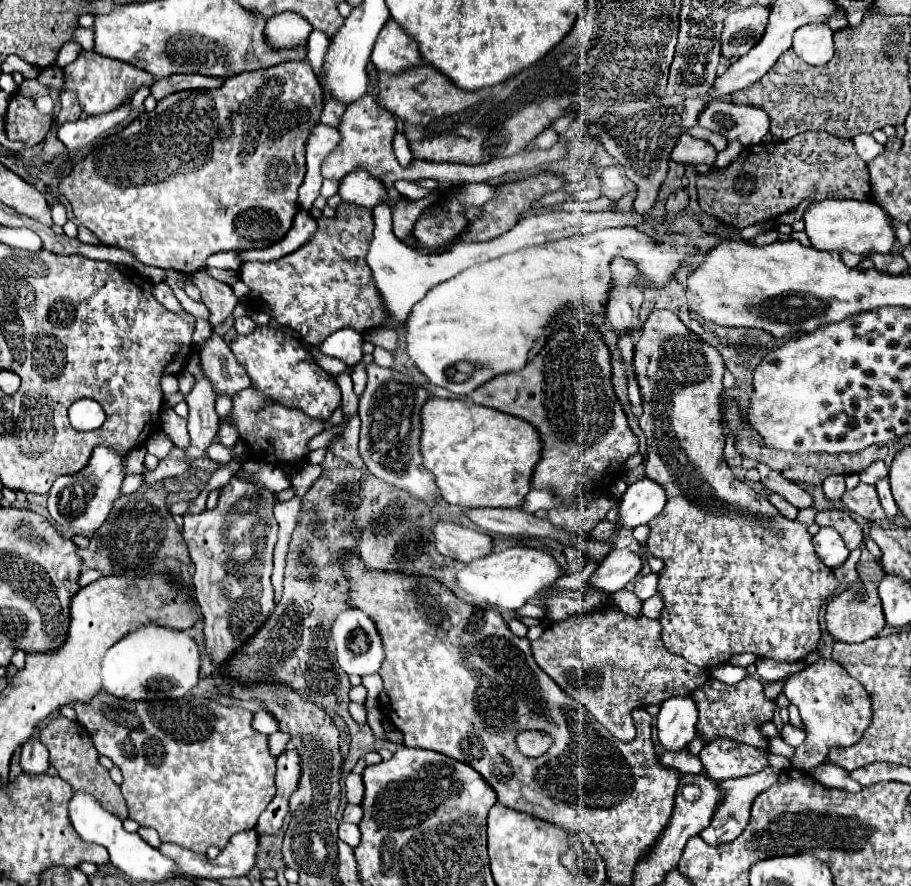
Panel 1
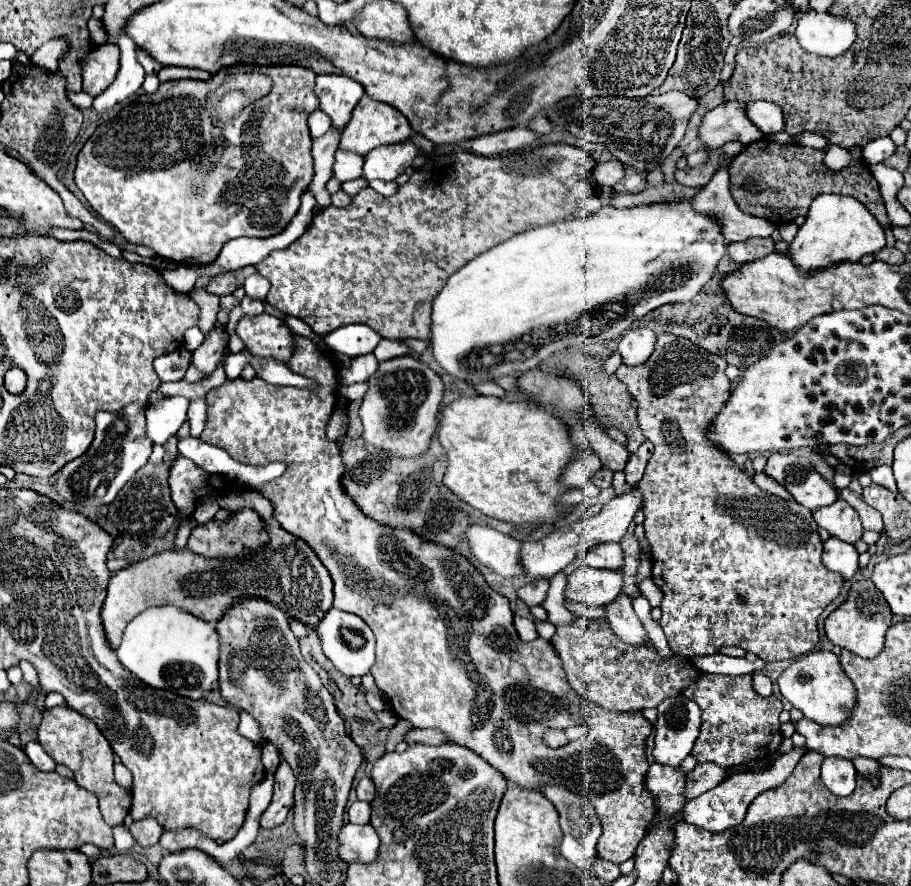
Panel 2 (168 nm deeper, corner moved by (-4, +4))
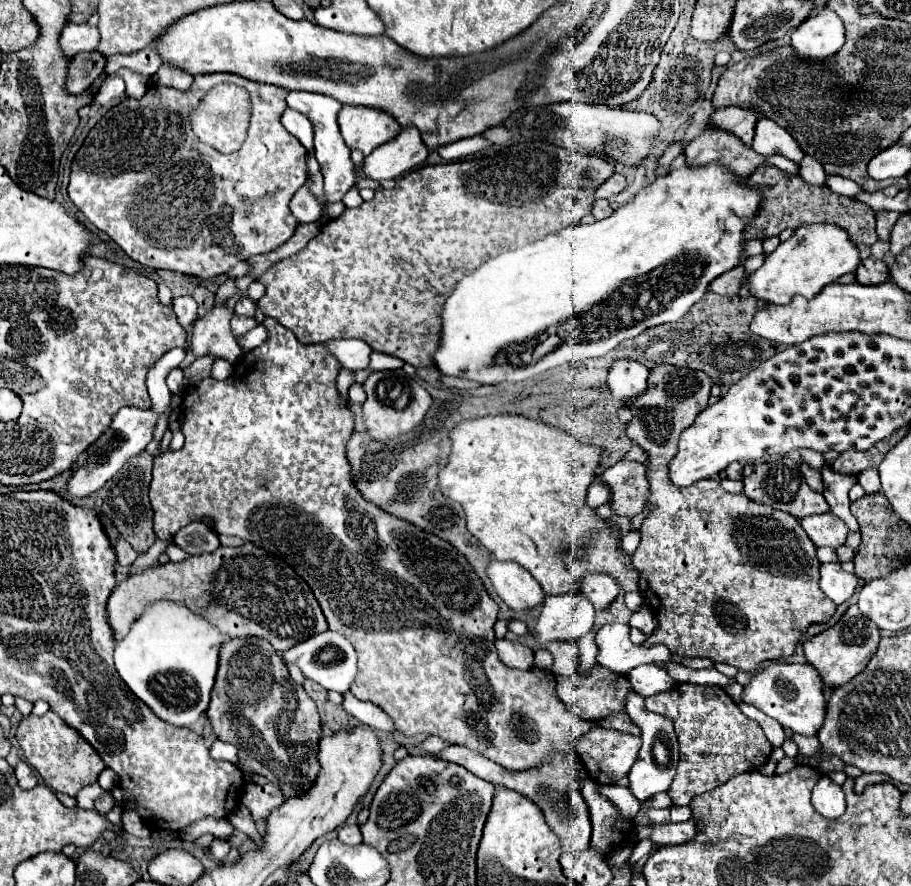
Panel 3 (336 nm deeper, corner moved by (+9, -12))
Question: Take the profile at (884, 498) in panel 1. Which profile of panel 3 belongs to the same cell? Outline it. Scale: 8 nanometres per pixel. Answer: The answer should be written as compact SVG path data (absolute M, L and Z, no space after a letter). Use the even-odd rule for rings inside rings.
M865 470L861 472L861 476L857 476L859 484L863 486L865 494L875 494L875 492L881 492L881 484L879 484L879 474L877 470Z

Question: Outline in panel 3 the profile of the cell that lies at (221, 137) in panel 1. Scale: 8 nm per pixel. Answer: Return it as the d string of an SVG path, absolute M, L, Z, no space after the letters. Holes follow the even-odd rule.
M211 74L195 76L195 82L187 92L155 84L141 100L127 98L99 120L75 154L67 188L71 202L129 258L147 268L173 270L201 280L225 274L239 260L271 252L293 236L297 220L289 212L289 200L305 182L307 172L305 148L281 124L289 90L257 84L231 74L213 76L227 76L229 82L247 88L251 94L251 124L247 138L237 152L219 154L215 148L199 142L191 132L189 114L197 108L197 100L205 96L205 84L211 80Z

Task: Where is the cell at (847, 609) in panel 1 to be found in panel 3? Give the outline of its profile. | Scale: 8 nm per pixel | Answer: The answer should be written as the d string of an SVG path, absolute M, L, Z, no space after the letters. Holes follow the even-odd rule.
M853 604L847 608L847 612L841 616L837 624L807 640L803 644L803 650L809 664L819 670L823 684L837 688L865 670L867 662L873 658L877 650L877 644L879 644L879 628L865 614L859 612L857 604Z

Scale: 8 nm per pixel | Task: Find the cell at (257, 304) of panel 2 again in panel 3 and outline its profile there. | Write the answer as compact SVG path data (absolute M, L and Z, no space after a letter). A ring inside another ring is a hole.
M245 296L245 298L241 298L241 300L237 302L237 306L235 306L235 314L255 318L255 304Z

